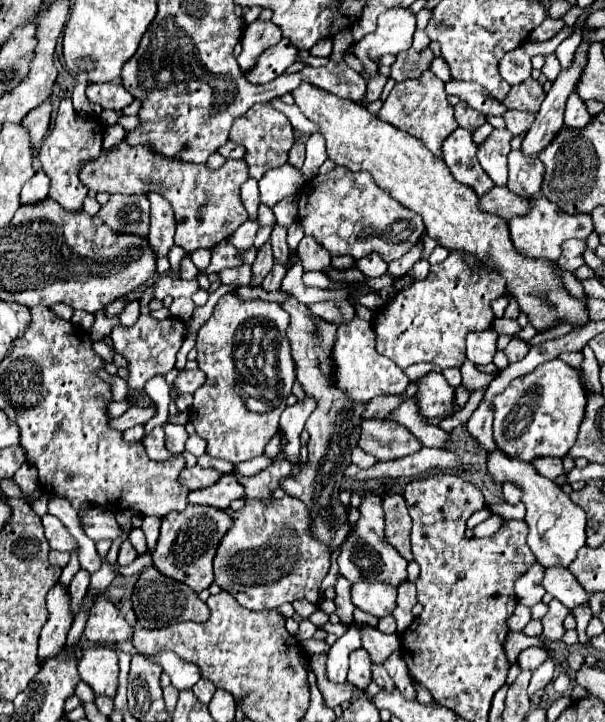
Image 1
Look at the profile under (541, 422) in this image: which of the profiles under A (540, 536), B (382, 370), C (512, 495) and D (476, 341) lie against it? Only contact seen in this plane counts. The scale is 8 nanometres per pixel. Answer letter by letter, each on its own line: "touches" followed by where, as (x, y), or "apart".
A: touches (512, 457)
B: apart
C: apart
D: apart

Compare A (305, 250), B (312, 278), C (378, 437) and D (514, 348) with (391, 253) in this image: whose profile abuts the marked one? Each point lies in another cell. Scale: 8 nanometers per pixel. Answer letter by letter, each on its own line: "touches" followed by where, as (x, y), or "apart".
A: touches (319, 244)
B: apart
C: apart
D: apart

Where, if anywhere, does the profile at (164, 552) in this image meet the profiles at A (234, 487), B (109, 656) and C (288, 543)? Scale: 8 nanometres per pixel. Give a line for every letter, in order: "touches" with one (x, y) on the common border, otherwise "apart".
A: touches (207, 506)
B: apart
C: touches (217, 547)

